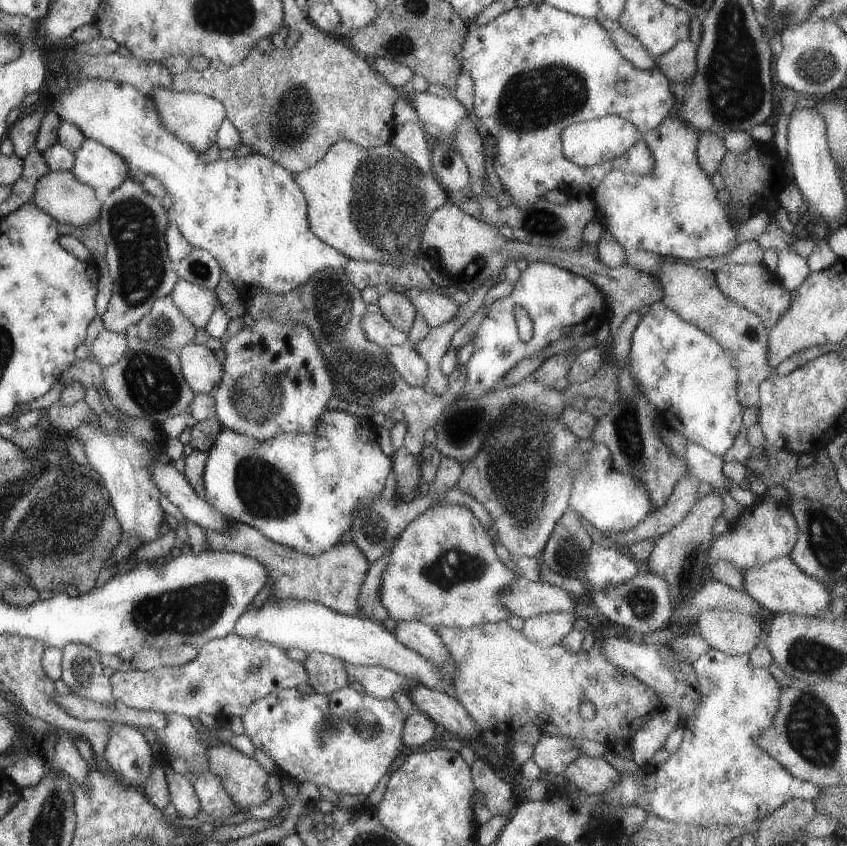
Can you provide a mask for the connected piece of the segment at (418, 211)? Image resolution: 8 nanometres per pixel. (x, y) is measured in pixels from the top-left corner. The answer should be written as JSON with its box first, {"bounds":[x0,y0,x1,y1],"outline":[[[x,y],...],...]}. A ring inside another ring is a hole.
{"bounds":[295,139,450,266],"outline":[[[342,139],[316,164],[295,174],[295,179],[305,194],[310,230],[323,243],[335,248],[346,258],[374,263],[398,266],[410,263],[418,254],[421,234],[430,215],[450,200],[448,192],[439,185],[434,176],[424,176],[391,142],[367,149]]]}

